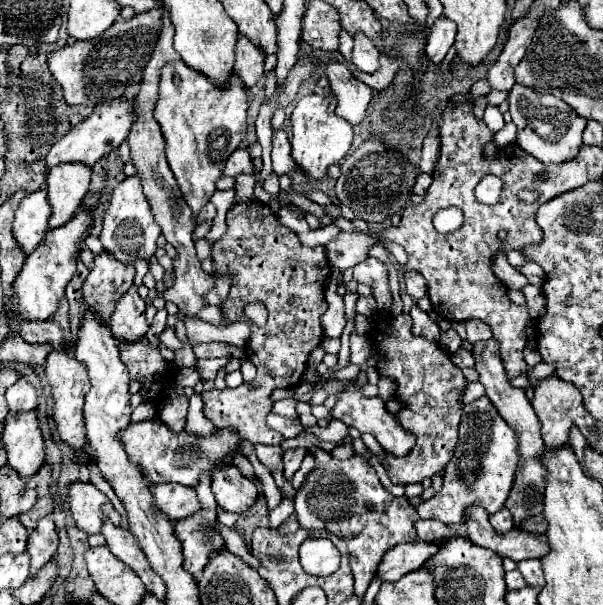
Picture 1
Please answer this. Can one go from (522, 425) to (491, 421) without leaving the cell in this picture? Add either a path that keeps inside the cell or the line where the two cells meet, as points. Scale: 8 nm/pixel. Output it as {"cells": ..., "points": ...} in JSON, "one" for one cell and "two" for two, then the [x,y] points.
{"cells":"two","points":[[485,395],[492,401],[500,416],[504,418],[519,438],[520,461],[514,485],[505,503]]}

